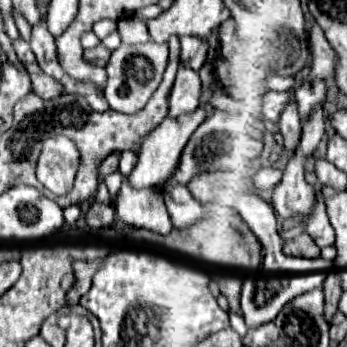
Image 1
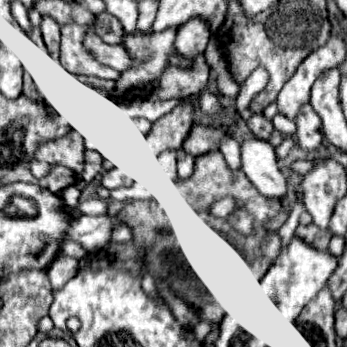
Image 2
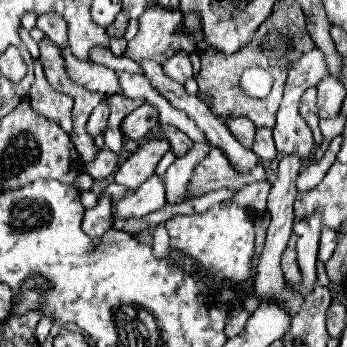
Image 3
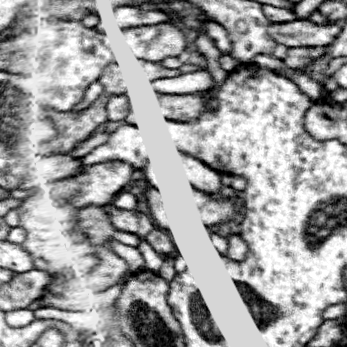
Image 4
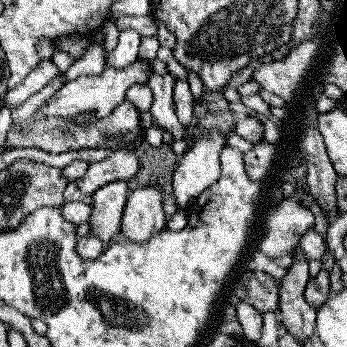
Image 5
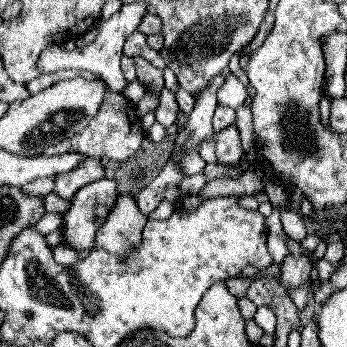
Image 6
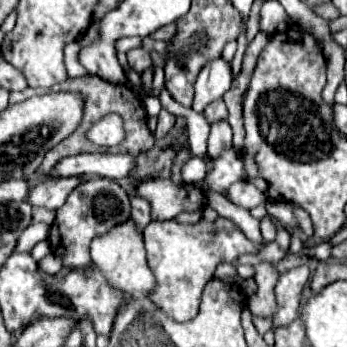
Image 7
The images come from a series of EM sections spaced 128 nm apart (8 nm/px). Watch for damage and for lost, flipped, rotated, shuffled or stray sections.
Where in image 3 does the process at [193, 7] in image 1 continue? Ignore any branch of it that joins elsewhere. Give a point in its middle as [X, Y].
[159, 37]

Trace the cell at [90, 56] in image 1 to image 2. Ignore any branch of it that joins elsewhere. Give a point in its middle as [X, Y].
[111, 28]

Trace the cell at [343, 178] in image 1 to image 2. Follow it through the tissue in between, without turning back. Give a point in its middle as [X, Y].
[324, 101]

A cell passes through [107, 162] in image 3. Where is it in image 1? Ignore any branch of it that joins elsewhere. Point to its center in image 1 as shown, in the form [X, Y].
[109, 165]

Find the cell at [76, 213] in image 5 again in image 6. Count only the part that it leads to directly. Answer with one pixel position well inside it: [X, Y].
[49, 223]

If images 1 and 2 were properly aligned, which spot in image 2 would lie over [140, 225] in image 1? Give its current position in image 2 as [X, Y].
[136, 201]

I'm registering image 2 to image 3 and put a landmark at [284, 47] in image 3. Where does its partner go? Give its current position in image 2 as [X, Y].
[301, 31]

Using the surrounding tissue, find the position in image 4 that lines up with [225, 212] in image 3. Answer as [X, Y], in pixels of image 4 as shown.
[233, 112]

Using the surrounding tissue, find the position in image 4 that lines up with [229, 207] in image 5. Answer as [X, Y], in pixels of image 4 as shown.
[217, 132]

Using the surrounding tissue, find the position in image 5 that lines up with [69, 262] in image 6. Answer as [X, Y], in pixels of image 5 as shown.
[83, 267]

